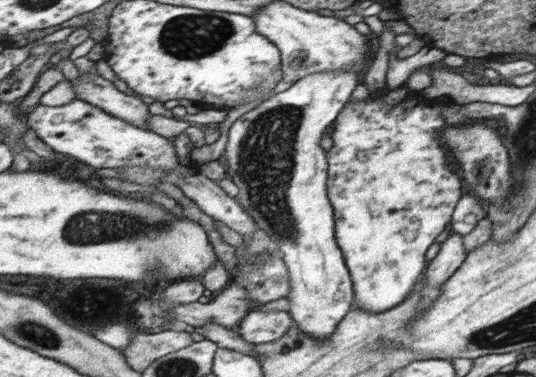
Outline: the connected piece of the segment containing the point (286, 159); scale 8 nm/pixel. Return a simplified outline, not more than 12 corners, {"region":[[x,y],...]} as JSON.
{"region":[[300,78],[228,130],[226,176],[274,241],[301,332],[354,305],[327,194],[360,82]]}

